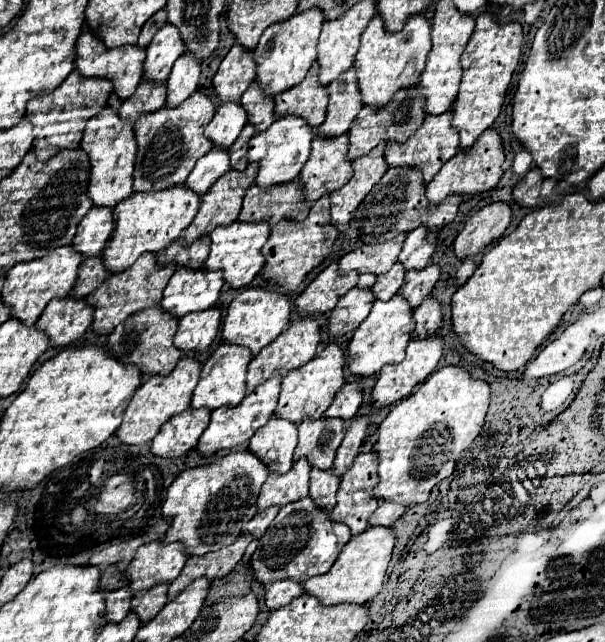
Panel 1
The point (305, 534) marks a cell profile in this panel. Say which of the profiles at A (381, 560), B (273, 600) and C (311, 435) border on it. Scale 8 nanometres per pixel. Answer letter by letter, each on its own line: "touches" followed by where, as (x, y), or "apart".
A: touches (333, 562)
B: touches (283, 578)
C: apart

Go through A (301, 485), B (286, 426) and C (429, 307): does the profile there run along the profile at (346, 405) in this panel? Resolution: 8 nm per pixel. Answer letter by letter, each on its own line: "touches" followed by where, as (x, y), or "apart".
A: apart
B: apart
C: apart

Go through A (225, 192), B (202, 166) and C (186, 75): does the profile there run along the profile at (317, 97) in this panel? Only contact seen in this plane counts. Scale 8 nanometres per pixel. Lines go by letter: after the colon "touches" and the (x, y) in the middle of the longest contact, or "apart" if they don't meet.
A: apart
B: apart
C: apart

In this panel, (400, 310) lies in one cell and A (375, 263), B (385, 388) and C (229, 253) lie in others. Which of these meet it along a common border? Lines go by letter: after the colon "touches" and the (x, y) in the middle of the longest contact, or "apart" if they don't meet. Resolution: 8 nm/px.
A: apart
B: touches (398, 361)
C: apart

